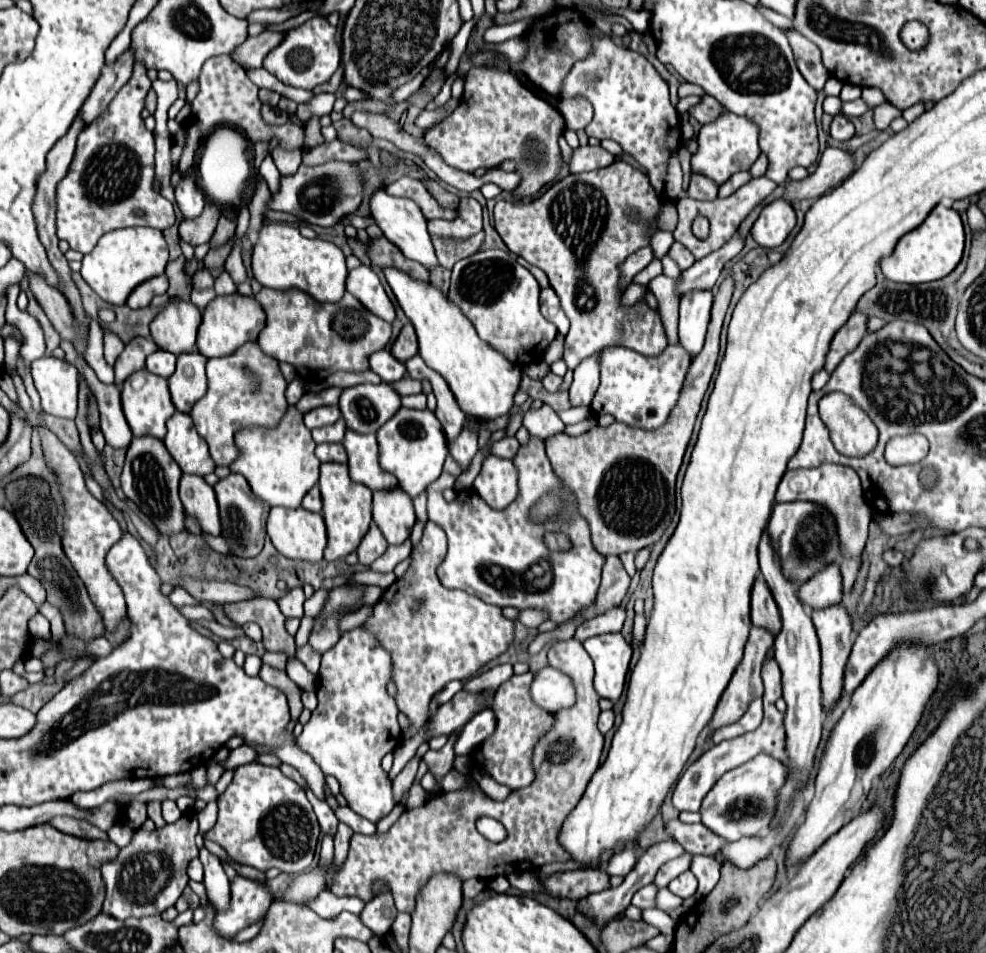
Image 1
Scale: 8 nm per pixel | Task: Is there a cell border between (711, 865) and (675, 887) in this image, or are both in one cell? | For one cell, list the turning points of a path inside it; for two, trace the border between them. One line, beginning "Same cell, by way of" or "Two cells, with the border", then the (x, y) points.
Two cells, with the border (690, 869), (698, 880), (698, 888), (696, 895)

